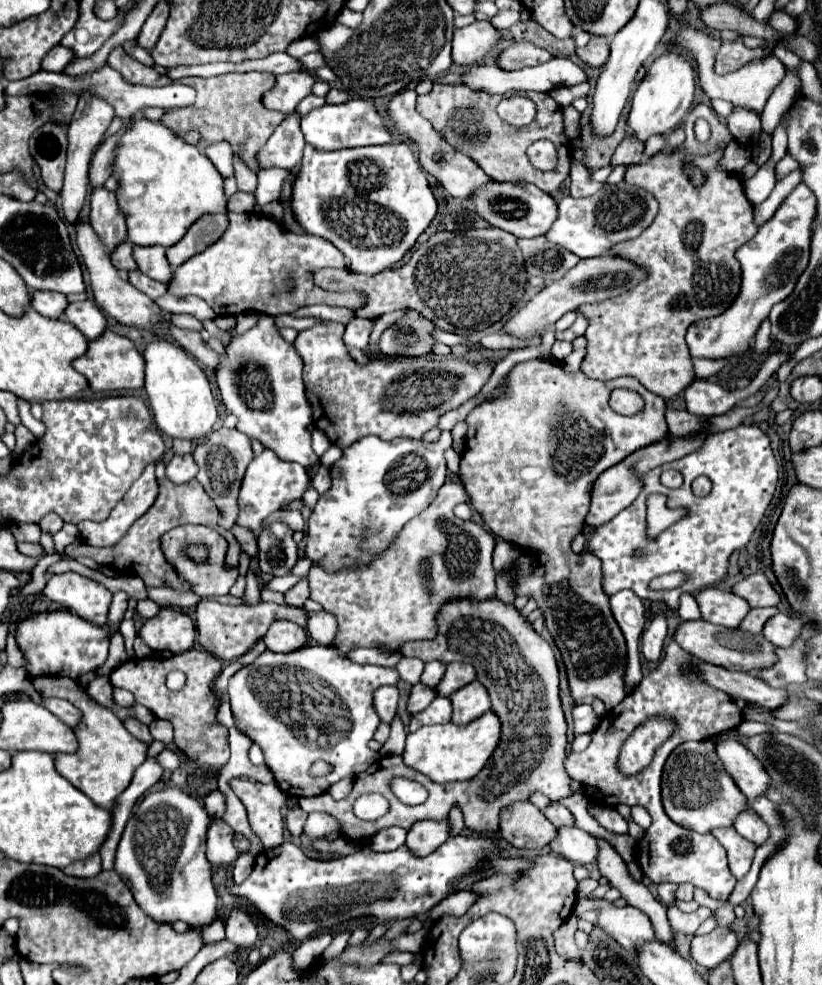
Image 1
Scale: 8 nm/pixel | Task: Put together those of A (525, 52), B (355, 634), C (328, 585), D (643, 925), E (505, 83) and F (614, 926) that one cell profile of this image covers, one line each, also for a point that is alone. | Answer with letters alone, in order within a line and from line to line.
A
B C
D F
E

